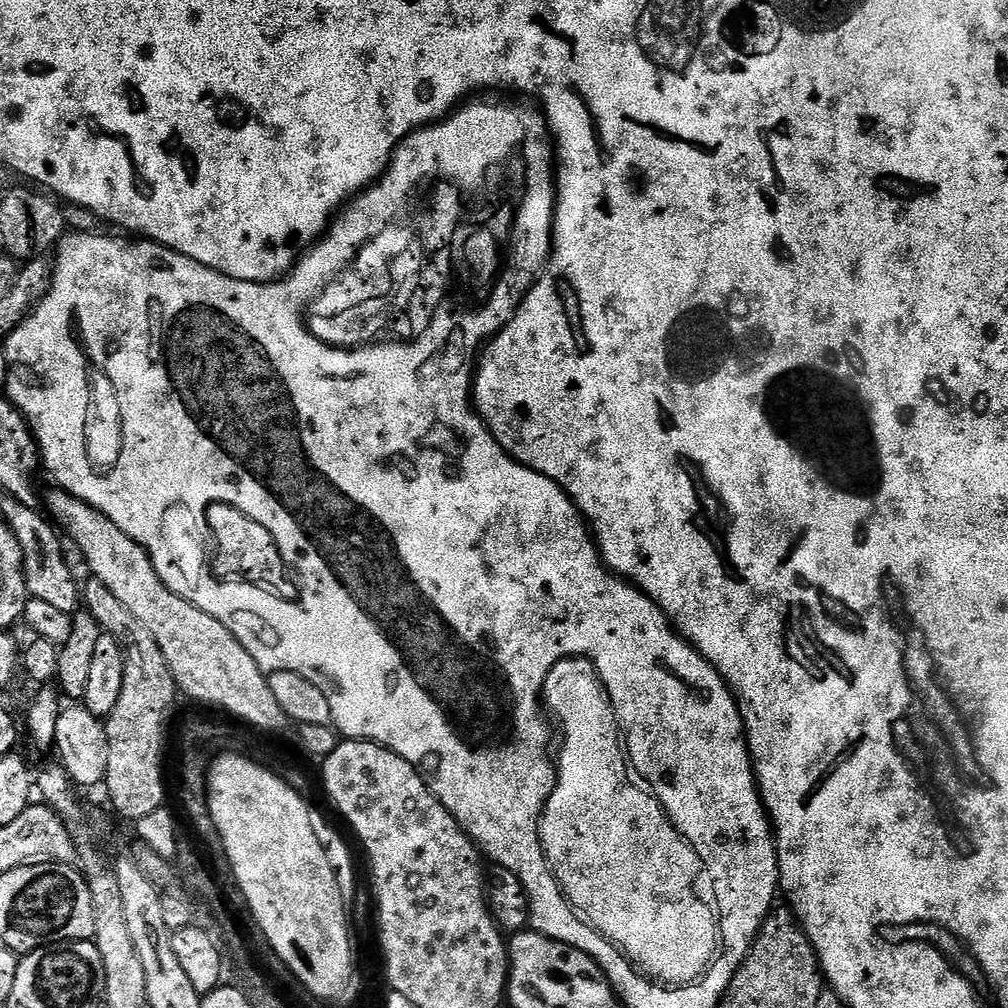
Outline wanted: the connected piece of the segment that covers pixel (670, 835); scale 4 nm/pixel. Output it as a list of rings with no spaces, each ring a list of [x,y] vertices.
[[[569,658],[559,660],[550,670],[550,674],[544,683],[542,704],[545,709],[552,711],[554,719],[560,723],[560,732],[564,735],[564,745],[560,748],[560,765],[555,765],[556,785],[550,794],[550,798],[544,803],[544,812],[540,815],[540,845],[544,851],[544,861],[547,862],[545,872],[548,872],[548,880],[556,884],[556,896],[564,900],[564,908],[588,928],[588,932],[596,932],[648,988],[660,988],[660,992],[688,992],[688,988],[696,988],[696,984],[704,984],[708,980],[708,972],[724,960],[724,952],[728,952],[728,944],[724,944],[724,912],[720,912],[720,896],[716,896],[716,882],[712,888],[712,900],[704,900],[696,892],[696,876],[698,868],[703,863],[691,848],[688,841],[680,837],[680,832],[672,825],[672,821],[664,812],[659,800],[652,795],[651,791],[634,775],[629,761],[626,759],[625,749],[622,747],[622,737],[619,728],[616,727],[616,715],[612,709],[612,703],[608,697],[608,691],[604,683],[600,681],[600,675],[596,666],[583,658]]]

